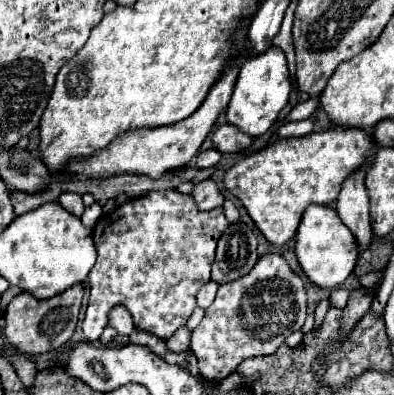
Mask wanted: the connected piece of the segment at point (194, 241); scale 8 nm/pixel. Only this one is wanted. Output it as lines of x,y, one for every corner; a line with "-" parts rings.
177,190
149,192
141,198
127,200
109,214
103,214
93,228
93,240
97,246
97,262
89,274
89,304
83,320
83,332
89,342
99,340
103,328
107,326
107,316
113,306
125,306
133,316
137,330
151,332
163,340
171,338
181,326
187,324
195,310
197,290
209,282
215,242
219,234
229,226
223,208
211,212
201,212
195,208
195,200
189,194
179,194

